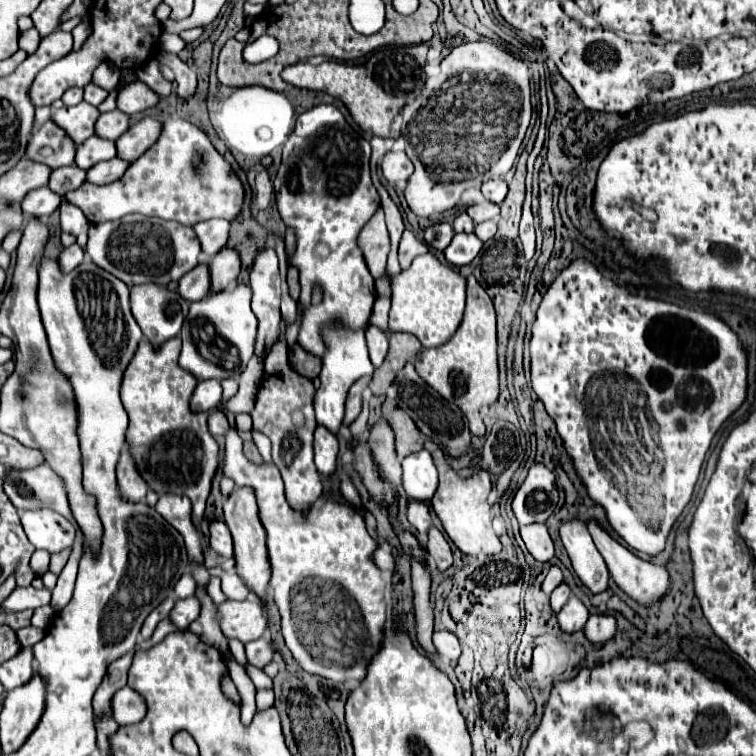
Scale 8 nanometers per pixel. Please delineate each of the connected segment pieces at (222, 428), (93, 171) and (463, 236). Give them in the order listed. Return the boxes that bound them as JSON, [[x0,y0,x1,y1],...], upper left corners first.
[[208,411,228,437],[86,157,128,185],[444,233,482,267]]

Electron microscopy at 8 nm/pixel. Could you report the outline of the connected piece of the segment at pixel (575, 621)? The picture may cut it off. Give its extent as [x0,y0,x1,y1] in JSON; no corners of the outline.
[556,595,590,633]

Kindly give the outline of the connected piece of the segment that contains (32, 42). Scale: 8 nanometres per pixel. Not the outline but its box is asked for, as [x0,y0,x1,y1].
[20,29,40,53]

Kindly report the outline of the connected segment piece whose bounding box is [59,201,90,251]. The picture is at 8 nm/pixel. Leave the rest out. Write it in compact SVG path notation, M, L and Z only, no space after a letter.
M64 201L60 207L60 225L63 232L76 235L76 243L86 251L88 240L88 230L90 223L86 221L86 217L80 209L76 209L72 203Z

